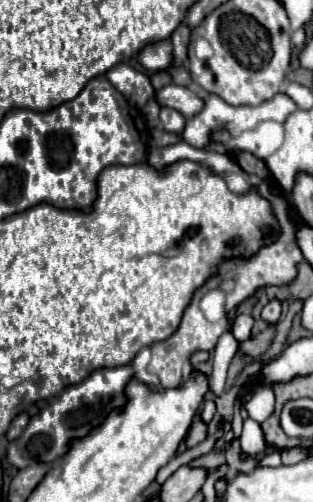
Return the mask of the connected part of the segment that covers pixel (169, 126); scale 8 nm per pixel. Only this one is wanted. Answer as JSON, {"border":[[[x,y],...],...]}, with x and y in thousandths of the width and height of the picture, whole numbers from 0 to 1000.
{"border":[[[518,213],[511,241],[518,241],[530,261],[556,261],[556,265],[581,265],[581,257],[594,249],[594,233],[575,221],[543,217],[543,213]]]}

